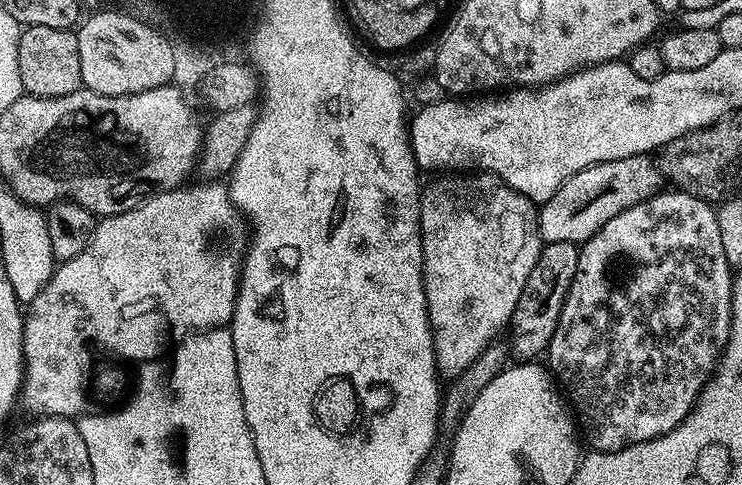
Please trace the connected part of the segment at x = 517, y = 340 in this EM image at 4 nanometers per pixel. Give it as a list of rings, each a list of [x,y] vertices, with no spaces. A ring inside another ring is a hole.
[[[554,242],[541,247],[538,262],[534,262],[534,270],[530,270],[526,286],[522,286],[522,298],[518,298],[518,306],[510,321],[510,331],[514,334],[514,342],[511,341],[510,346],[515,355],[516,352],[520,355],[517,357],[521,361],[532,362],[547,353],[548,343],[554,338],[554,330],[562,314],[564,299],[574,282],[579,257],[580,248],[570,242]]]

